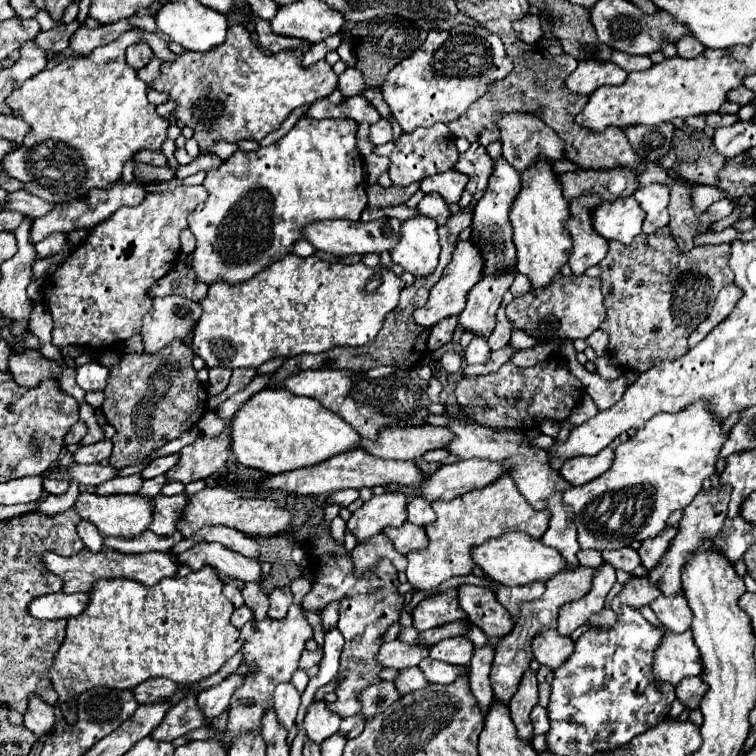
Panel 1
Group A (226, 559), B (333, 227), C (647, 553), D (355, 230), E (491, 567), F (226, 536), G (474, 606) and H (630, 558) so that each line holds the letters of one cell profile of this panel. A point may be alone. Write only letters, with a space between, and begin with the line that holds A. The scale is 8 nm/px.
A
B D
C
E
F
G
H

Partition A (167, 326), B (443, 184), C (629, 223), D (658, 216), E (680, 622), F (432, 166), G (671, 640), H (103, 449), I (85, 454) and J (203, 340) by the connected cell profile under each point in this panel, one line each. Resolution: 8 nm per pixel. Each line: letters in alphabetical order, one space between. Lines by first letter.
A
B
C
D
E
F
G
H I
J

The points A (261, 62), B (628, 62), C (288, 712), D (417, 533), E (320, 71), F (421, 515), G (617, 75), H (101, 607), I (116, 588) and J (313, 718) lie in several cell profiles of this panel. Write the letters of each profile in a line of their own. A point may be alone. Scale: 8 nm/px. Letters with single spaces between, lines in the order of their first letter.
A E
B
C
D
F
G
H I
J

